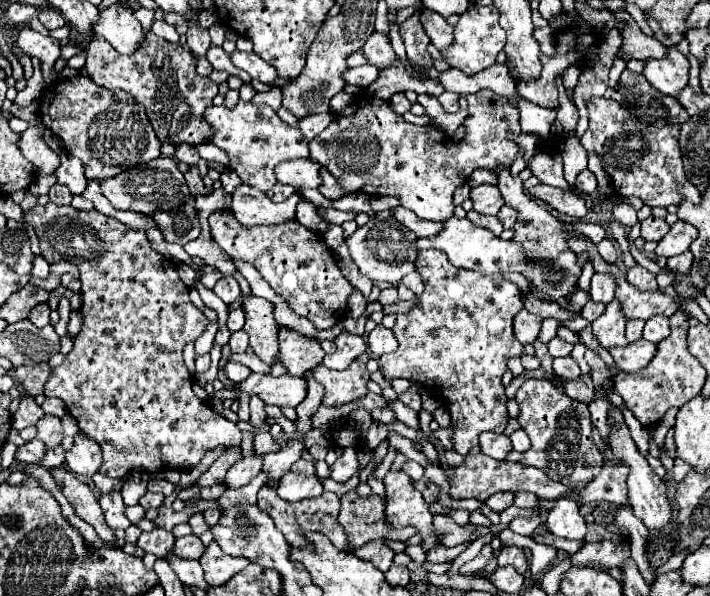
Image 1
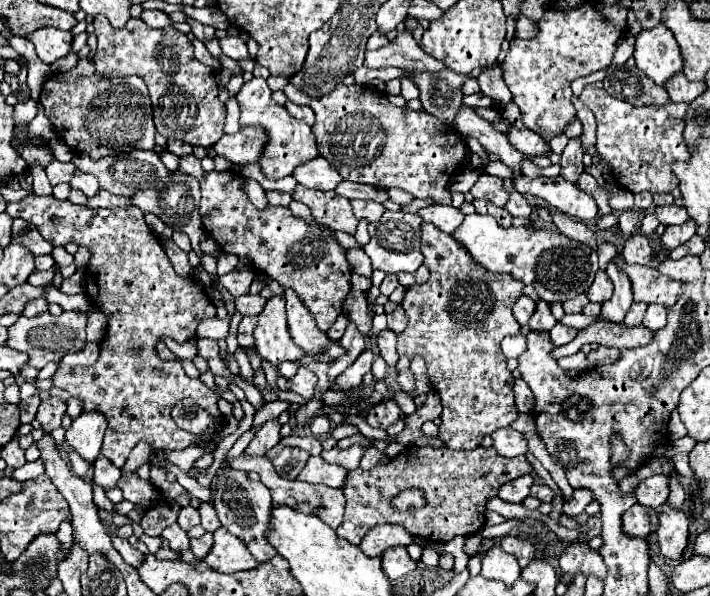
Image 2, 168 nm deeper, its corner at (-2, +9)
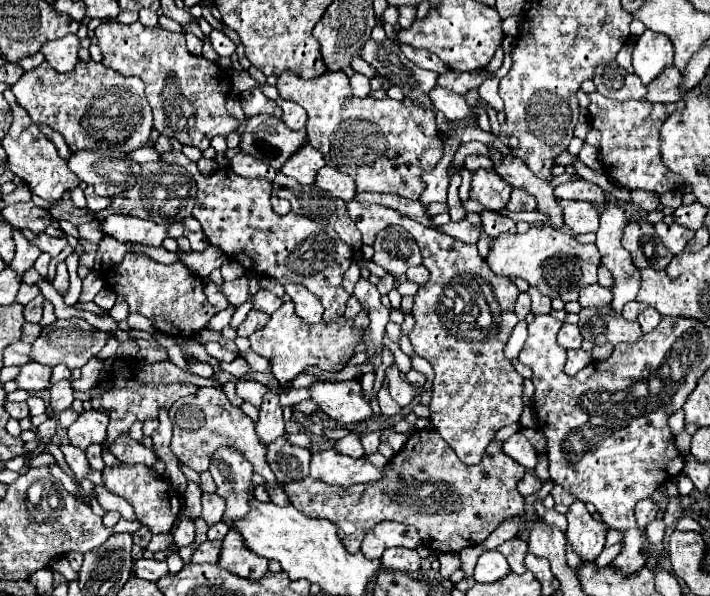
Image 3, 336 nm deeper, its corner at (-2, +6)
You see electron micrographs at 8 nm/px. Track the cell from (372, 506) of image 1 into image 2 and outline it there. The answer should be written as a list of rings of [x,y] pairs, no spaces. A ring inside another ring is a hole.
[[[408,446],[406,452],[392,458],[386,466],[374,466],[372,470],[356,470],[348,474],[344,494],[346,510],[342,522],[342,538],[360,544],[364,534],[380,524],[400,524],[410,534],[416,534],[432,542],[450,542],[456,534],[476,534],[484,526],[486,500],[498,494],[498,488],[522,474],[530,474],[532,464],[526,456],[504,458],[492,446],[478,446],[474,450],[436,450]],[[406,488],[422,488],[426,506],[416,512],[400,514],[392,510],[390,498]]]

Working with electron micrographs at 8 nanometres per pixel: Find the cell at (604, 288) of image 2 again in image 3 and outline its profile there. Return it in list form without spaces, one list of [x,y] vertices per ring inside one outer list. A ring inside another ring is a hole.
[[[598,283],[580,289],[578,303],[582,307],[590,307],[590,305],[610,305],[610,301],[612,301],[612,291],[600,287]]]

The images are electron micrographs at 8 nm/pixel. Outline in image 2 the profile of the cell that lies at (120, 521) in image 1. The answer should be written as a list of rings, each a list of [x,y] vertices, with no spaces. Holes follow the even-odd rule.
[[[102,454],[98,456],[98,460],[94,462],[94,484],[102,486],[104,490],[114,488],[116,482],[120,478],[120,468],[116,468],[114,464],[110,464]]]

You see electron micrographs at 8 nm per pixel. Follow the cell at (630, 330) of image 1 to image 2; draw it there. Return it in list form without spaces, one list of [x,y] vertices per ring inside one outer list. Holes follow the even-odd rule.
[[[634,302],[632,304],[632,308],[628,310],[628,314],[626,314],[626,318],[624,318],[624,324],[628,324],[628,326],[638,326],[638,324],[642,324],[642,318],[644,318],[644,312],[646,312],[646,302]]]

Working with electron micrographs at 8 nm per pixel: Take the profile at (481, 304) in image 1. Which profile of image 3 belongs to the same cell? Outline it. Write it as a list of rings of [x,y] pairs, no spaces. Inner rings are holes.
[[[350,201],[346,207],[362,233],[364,245],[372,245],[386,225],[406,227],[414,235],[424,255],[424,267],[430,271],[430,281],[420,285],[414,295],[412,317],[416,323],[408,337],[414,353],[424,357],[436,373],[430,421],[462,463],[478,465],[496,431],[516,423],[524,407],[524,377],[514,371],[504,355],[508,337],[518,323],[514,303],[520,291],[508,277],[496,275],[474,245],[424,227],[384,205]]]

